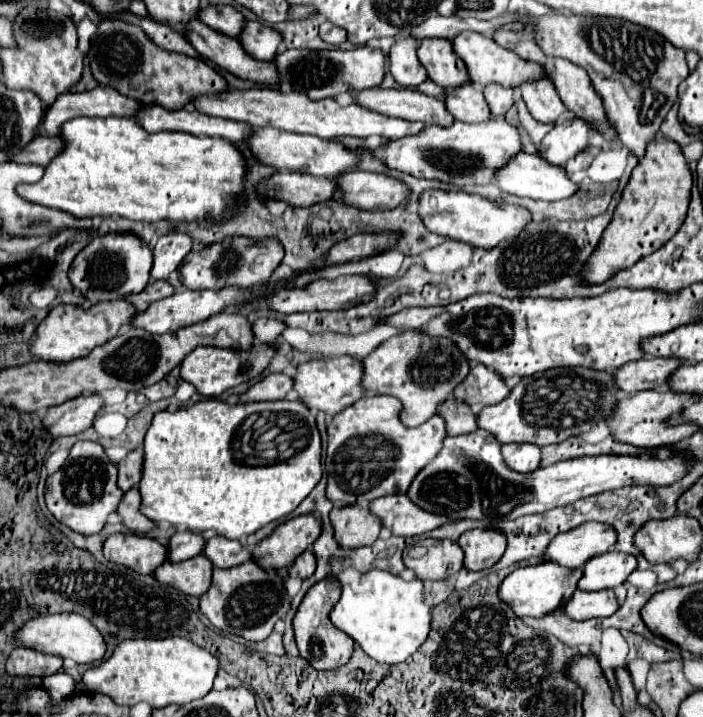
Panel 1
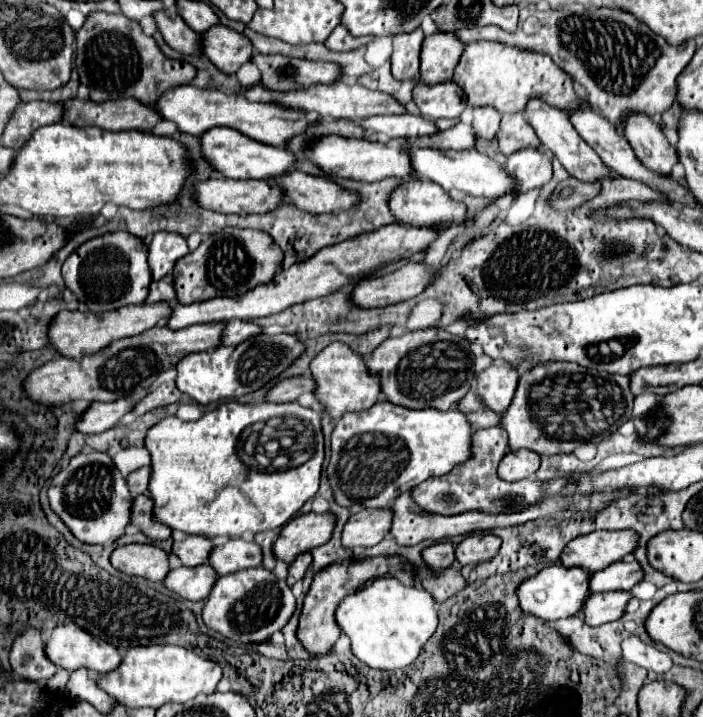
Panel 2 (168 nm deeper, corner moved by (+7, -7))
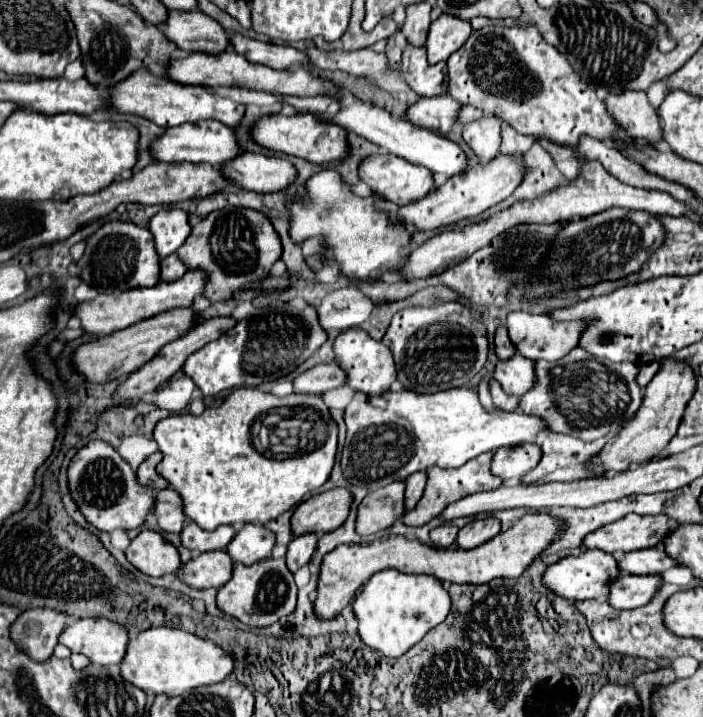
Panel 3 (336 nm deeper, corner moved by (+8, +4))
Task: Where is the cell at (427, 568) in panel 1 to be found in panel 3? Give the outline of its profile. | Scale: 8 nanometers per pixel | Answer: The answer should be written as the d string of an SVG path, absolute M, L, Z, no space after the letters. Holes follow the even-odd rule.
M441 525L441 527L437 527L437 529L431 531L431 541L433 541L435 547L447 549L447 547L451 547L451 545L455 543L457 531L459 531L459 529L453 527L453 525Z

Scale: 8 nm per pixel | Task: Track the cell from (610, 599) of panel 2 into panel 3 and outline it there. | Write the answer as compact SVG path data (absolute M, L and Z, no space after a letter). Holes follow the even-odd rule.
M619 575L609 585L609 605L615 609L637 609L649 603L659 585L659 575Z

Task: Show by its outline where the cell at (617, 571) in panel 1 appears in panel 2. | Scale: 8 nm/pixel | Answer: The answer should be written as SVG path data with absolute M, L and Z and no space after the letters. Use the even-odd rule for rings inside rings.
M620 560L608 568L594 572L590 580L592 592L610 592L610 590L630 590L644 578L644 570L636 560Z

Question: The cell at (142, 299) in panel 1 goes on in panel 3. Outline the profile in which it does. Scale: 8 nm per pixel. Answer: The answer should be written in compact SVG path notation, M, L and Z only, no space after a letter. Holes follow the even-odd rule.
M173 253L161 261L161 279L163 281L177 281L179 277L185 275L185 271L187 271L187 267L179 261L177 253Z

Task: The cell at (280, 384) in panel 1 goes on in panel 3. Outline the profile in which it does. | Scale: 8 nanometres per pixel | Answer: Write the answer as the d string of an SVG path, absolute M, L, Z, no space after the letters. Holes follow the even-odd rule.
M337 363L315 365L313 369L307 369L293 379L293 393L321 395L323 391L343 387L343 385L345 385L345 377Z

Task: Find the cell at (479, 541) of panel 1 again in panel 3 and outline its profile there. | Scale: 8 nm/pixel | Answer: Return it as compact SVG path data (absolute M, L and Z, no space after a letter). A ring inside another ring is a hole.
M483 517L483 519L473 519L471 523L467 523L459 535L457 535L457 543L461 549L473 549L477 545L483 545L487 541L491 541L495 535L499 535L501 531L501 523L493 517Z

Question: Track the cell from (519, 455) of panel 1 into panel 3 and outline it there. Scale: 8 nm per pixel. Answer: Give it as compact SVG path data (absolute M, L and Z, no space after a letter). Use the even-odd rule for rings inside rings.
M515 445L515 449L497 449L491 461L491 471L501 479L519 479L541 461L541 447Z

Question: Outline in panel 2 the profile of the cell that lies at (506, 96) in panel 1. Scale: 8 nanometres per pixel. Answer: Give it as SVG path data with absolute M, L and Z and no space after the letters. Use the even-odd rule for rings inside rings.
M488 106L474 108L472 110L472 130L474 130L476 138L492 140L498 132L500 120L502 120L502 116L494 108L488 108Z

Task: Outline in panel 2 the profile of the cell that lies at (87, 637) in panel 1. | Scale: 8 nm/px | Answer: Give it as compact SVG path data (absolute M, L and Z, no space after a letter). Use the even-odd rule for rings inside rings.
M66 624L54 628L50 634L48 658L66 670L90 668L98 674L108 674L120 666L118 648L108 644L106 640L92 638L88 632L78 628L76 624Z

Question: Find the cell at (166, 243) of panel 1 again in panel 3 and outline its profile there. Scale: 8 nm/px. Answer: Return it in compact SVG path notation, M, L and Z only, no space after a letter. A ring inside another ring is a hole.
M161 209L149 221L149 231L155 237L155 249L159 257L175 253L191 233L187 213L181 209Z

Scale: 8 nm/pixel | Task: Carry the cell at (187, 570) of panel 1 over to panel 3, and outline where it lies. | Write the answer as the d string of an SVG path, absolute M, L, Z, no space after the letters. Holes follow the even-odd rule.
M209 551L181 565L179 579L191 589L219 589L231 579L233 561L225 551Z

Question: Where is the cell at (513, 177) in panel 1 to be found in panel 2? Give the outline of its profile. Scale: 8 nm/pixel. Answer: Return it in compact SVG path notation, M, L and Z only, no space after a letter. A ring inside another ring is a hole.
M406 148L410 158L412 176L428 178L440 184L446 192L458 190L474 198L500 198L512 190L512 180L500 172L500 164L476 150L440 150L440 148Z

